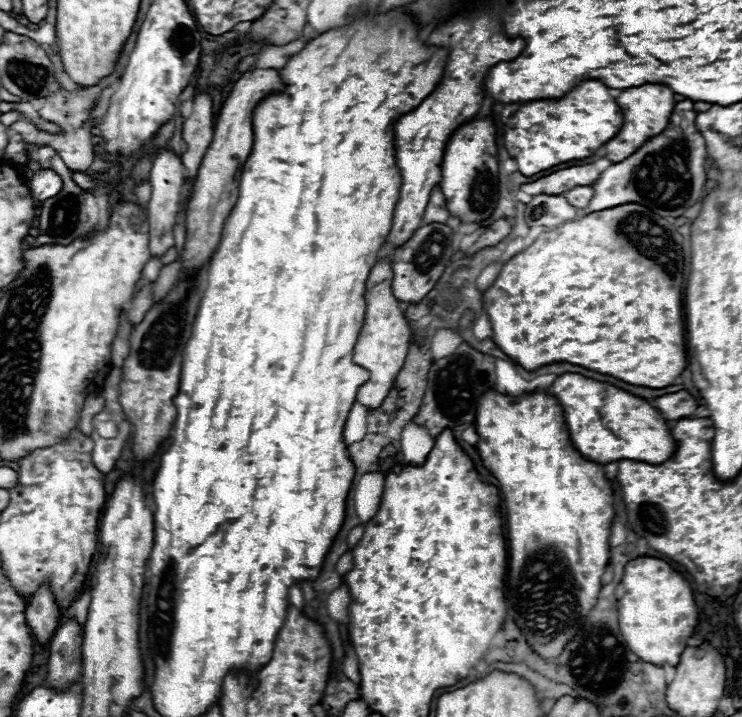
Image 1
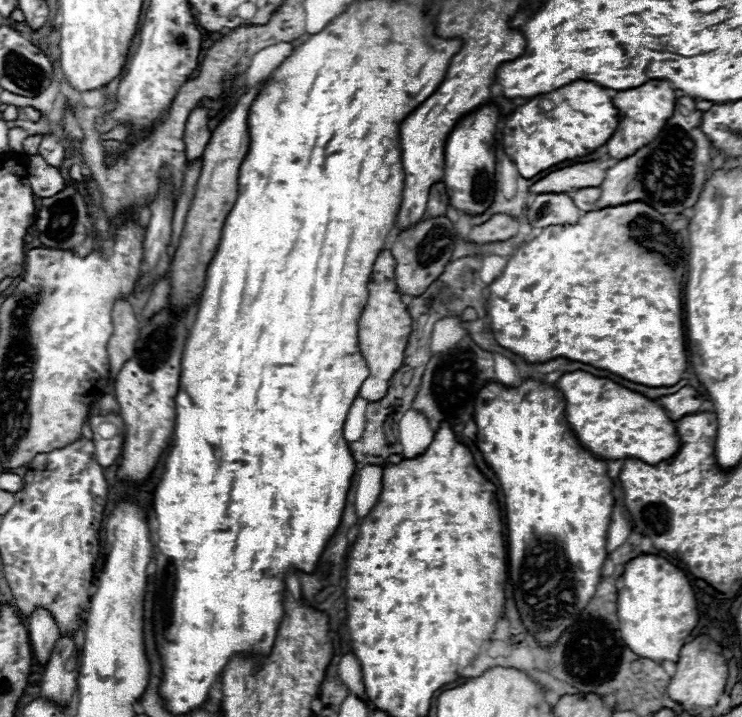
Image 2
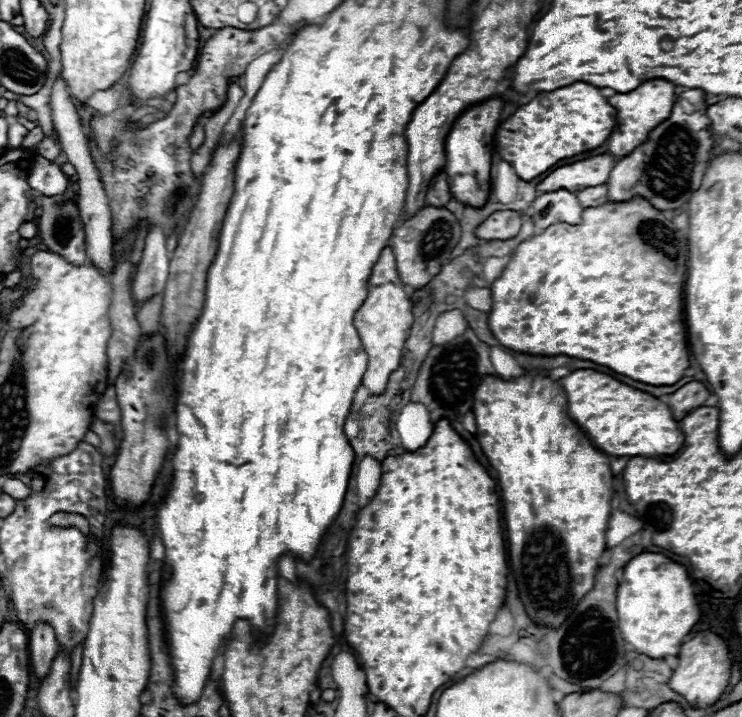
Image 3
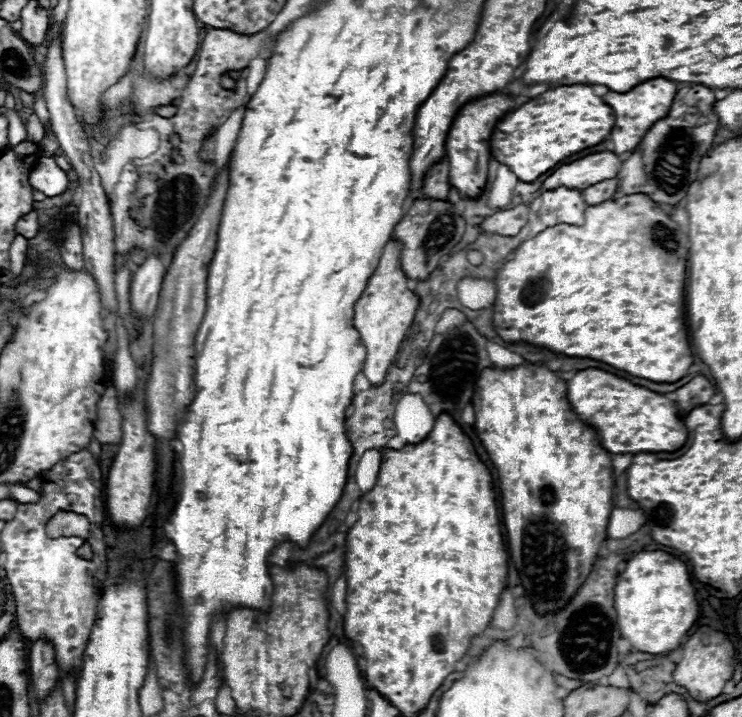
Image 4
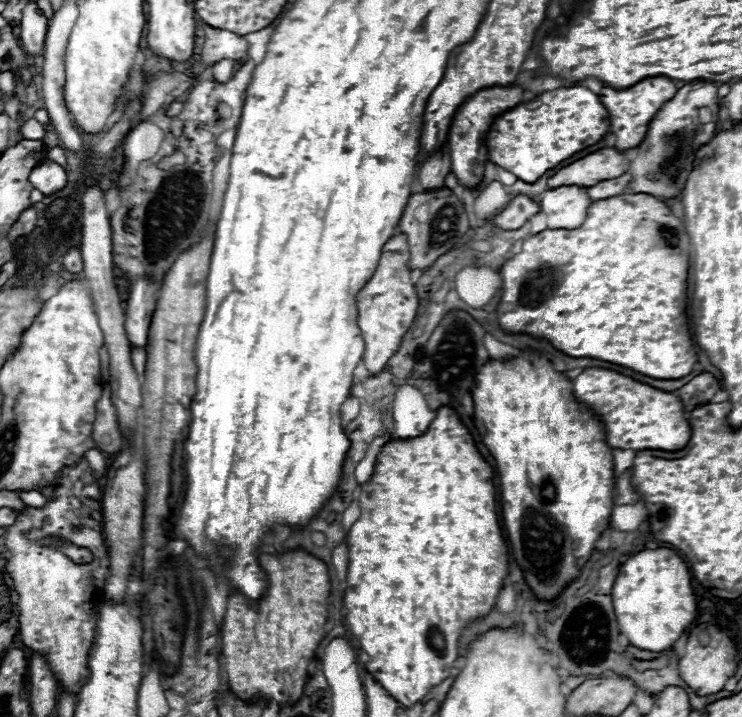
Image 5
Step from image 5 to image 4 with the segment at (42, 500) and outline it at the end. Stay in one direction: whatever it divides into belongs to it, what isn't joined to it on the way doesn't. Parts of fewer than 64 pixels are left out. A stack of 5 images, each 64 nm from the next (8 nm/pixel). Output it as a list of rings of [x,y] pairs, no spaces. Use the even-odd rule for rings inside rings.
[[[18,482],[18,484],[8,484],[8,488],[10,488],[12,498],[18,500],[18,502],[22,502],[22,504],[28,504],[28,502],[36,502],[36,500],[38,500],[38,492],[26,488],[26,486],[20,484],[20,482]]]

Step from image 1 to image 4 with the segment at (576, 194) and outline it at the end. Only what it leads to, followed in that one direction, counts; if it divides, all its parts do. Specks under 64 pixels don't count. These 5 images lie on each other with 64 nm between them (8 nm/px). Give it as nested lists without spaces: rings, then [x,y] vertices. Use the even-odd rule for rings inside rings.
[[[610,178],[610,180],[604,180],[600,184],[594,184],[586,190],[582,190],[582,196],[584,196],[584,202],[588,206],[596,206],[600,202],[606,202],[606,200],[612,200],[614,194],[616,194],[616,180]]]

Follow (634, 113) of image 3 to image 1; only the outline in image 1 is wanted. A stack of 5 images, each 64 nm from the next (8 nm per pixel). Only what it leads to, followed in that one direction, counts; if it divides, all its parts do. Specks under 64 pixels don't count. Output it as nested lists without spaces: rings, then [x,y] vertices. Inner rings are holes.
[[[644,84],[644,86],[638,86],[638,88],[628,88],[616,98],[616,102],[624,112],[624,126],[612,140],[608,140],[604,144],[606,158],[612,160],[612,162],[620,162],[620,160],[628,158],[648,138],[660,134],[666,128],[668,118],[670,118],[672,110],[674,110],[674,104],[676,104],[674,102],[674,92],[664,84]]]

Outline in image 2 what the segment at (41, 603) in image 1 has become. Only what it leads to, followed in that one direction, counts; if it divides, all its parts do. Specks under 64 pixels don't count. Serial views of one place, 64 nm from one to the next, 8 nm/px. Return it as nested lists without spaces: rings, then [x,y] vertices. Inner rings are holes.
[[[38,608],[28,618],[28,632],[30,632],[34,656],[42,664],[46,664],[46,660],[52,654],[52,648],[54,648],[58,636],[60,636],[58,624],[54,622],[52,614],[46,608]]]

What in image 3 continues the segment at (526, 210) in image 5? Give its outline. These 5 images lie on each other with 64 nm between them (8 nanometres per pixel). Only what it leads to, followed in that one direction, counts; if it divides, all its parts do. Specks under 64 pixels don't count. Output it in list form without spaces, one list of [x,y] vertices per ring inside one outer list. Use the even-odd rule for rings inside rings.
[[[514,210],[494,212],[476,228],[476,238],[480,238],[480,240],[508,240],[518,234],[522,220],[524,220],[524,216]]]

